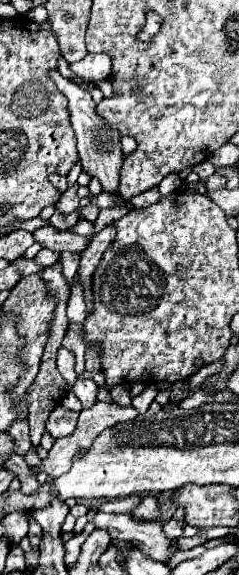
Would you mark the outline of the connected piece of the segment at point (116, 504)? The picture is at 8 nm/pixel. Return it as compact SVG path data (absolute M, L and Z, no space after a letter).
M132 495L124 499L113 499L105 502L99 511L104 513L131 513L140 503L141 497Z

